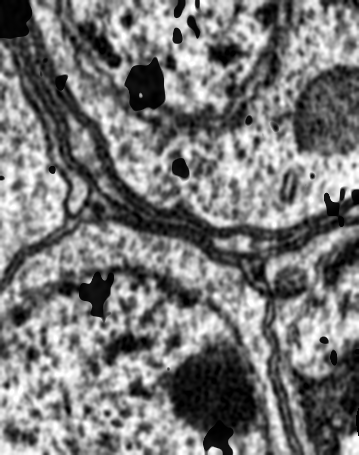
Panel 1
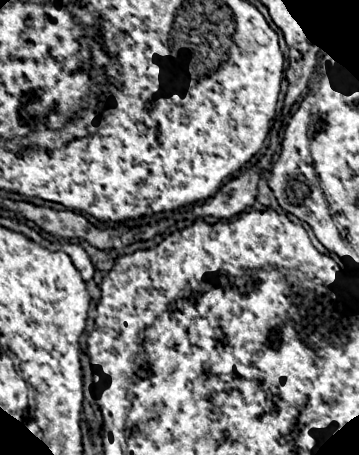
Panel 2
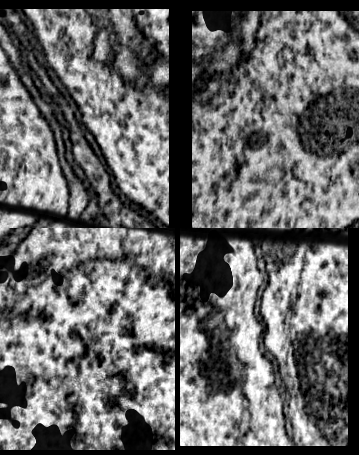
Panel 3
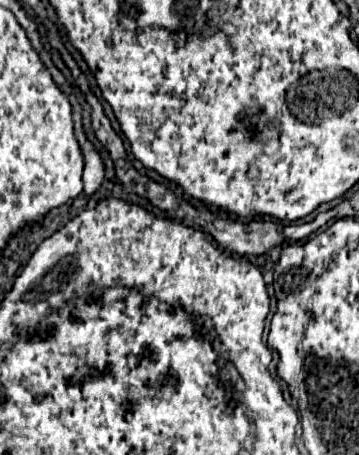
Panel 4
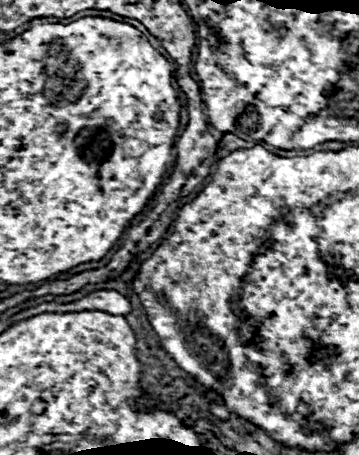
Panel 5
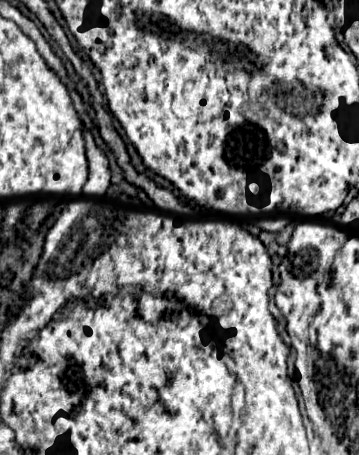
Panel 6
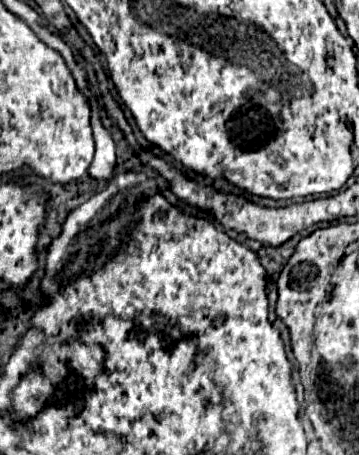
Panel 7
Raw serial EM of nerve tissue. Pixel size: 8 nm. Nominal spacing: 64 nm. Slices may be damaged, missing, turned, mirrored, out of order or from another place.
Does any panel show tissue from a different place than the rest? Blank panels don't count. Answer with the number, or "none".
none

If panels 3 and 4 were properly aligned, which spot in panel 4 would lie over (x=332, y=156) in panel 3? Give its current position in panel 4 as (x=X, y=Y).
(x=322, y=133)

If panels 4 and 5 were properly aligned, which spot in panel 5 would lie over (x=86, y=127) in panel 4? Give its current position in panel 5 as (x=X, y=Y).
(x=67, y=307)

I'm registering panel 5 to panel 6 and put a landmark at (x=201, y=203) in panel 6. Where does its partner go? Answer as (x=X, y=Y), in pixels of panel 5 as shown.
(x=139, y=196)

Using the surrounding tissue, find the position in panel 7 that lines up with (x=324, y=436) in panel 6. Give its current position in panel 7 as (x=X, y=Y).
(x=322, y=443)

